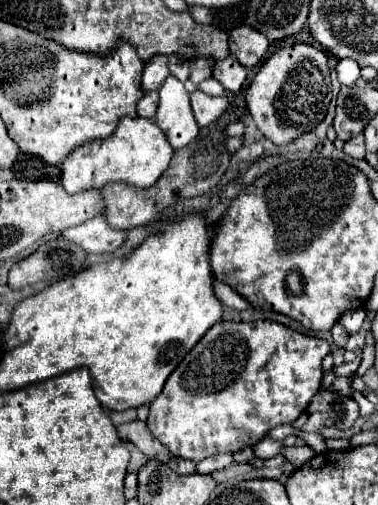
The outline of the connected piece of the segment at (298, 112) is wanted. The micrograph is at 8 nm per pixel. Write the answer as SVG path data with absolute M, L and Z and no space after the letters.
M302 43L284 47L266 59L246 89L248 111L256 121L256 127L276 145L284 145L298 135L312 131L324 119L330 97L332 83L328 55Z

